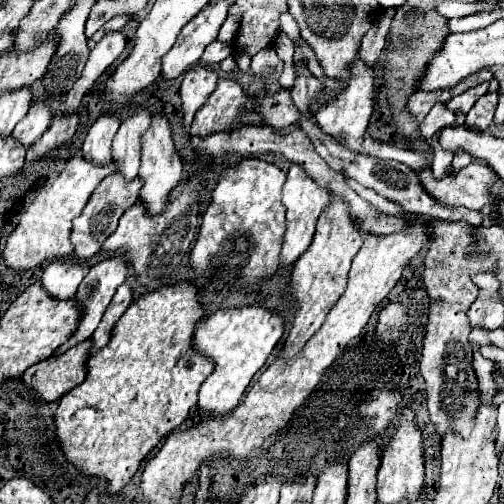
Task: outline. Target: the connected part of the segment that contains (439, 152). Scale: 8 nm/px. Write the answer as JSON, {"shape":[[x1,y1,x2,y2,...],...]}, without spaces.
{"shape":[[440,131,431,138,431,147,433,148,432,172,435,178,441,179,448,175,447,168,452,163,453,154,441,149,438,143]]}

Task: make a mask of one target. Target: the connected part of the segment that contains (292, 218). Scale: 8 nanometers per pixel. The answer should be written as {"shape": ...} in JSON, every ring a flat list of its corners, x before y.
{"shape":[[291,164,287,172,287,182,283,186,283,204,287,208,287,232,281,250,281,266,297,262,297,258,307,250,307,246,315,236,317,218,323,212,323,208,329,204,329,198,331,194,325,188,321,188,315,180,311,180,299,164]]}

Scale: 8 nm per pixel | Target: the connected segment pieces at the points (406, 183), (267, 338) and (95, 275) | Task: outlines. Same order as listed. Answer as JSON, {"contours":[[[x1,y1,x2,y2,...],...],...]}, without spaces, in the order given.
{"contours":[[[301,116,301,128,309,134,311,142,315,144,315,150,317,154,337,172,345,172,347,178,353,178,357,180,361,186,365,188,371,188,375,190,379,196,387,198,387,200,393,200,397,204,401,204,407,212,413,212,413,214,421,214,421,216,431,216,435,220,467,220,469,224,481,224,481,212,473,212,473,210,467,210,463,206,447,206,447,204,439,204,437,200,433,200,431,196,427,196,427,192,423,190,421,182,417,180,417,174,415,170,411,170,409,166,397,162,397,160,379,160,379,158,373,158,373,156,365,156,365,154,355,154,355,152,349,152,347,148,343,148,341,144,337,144,333,138,329,138,325,132,321,132,321,128,317,126,317,120,315,118,307,118,307,116]],[[239,306,231,310,219,310,211,314,193,338,193,346,205,354,207,358,215,360,215,370,207,376,199,390,199,408,213,414,225,414,233,410,249,382,253,380,255,372,265,364,267,356,281,340,285,328,285,316,267,310,265,306]],[[123,256,105,258,91,268,91,272,83,278,77,290,79,304,85,316,81,318,81,324,75,330,75,334,69,338,69,342,65,342,55,354,73,348,75,344,87,340,95,332,115,290,125,282,125,278,127,278,127,262]]]}

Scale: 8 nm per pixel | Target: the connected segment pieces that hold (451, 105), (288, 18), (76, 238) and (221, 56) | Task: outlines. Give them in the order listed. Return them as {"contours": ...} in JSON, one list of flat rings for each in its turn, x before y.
{"contours":[[[481,82,481,84,473,86,473,88,465,90,463,94,451,98,451,100,447,102,447,108,453,110,453,112,457,112,457,110,461,110,461,112,469,112,469,108,477,102,477,98,481,98,483,94,487,94,487,88,489,88,489,82]],[[283,12,283,16,279,16,279,22,281,22,281,30,283,30,293,42,297,42,297,38,299,38,299,28,297,28,297,24,295,24,295,18,293,18,289,12]],[[115,170,113,174,109,174,91,194,87,206,83,208,81,216,77,216,73,220,73,232,71,232,71,242,75,244,75,256,79,260,87,260,91,256,95,256,103,242,107,240,107,236,111,236,117,228,119,218,123,216,123,212,135,204,135,200,139,198,139,176,135,180,131,180,131,184,127,184,123,180,123,176,119,176,119,170]],[[218,40,213,41,205,48,200,62,207,63,207,65,220,63,232,54,232,45,232,42,222,43]]]}

